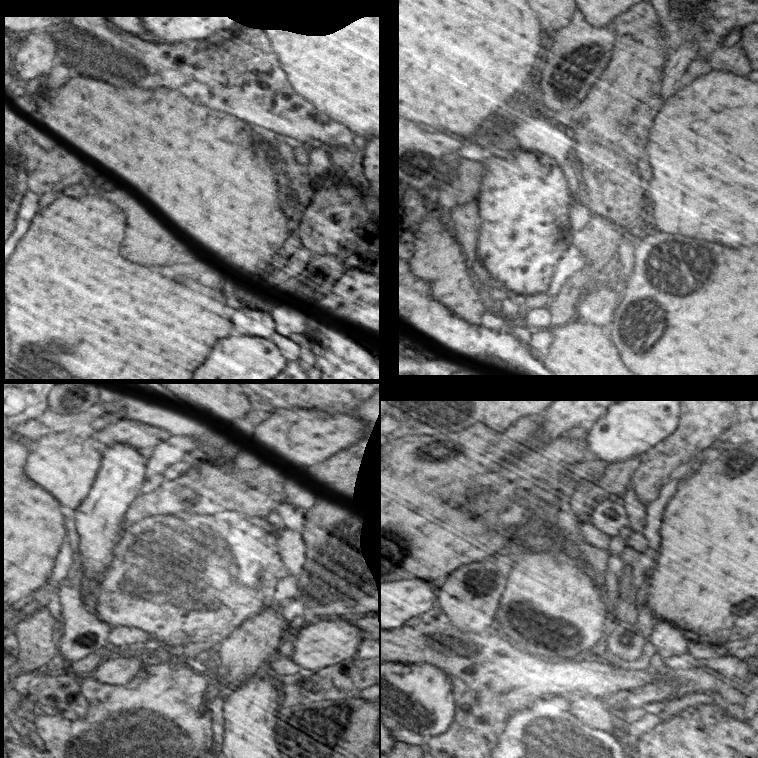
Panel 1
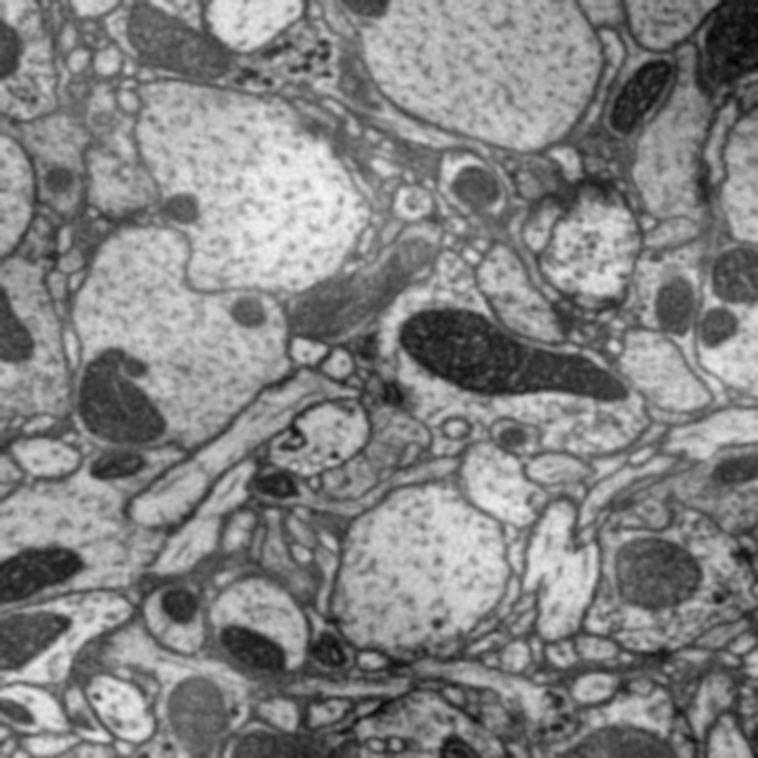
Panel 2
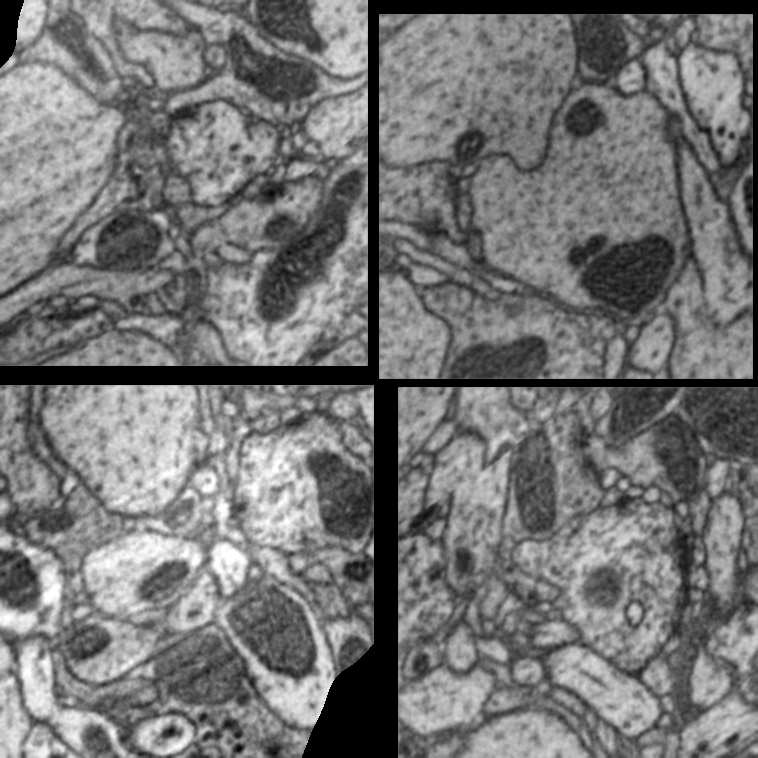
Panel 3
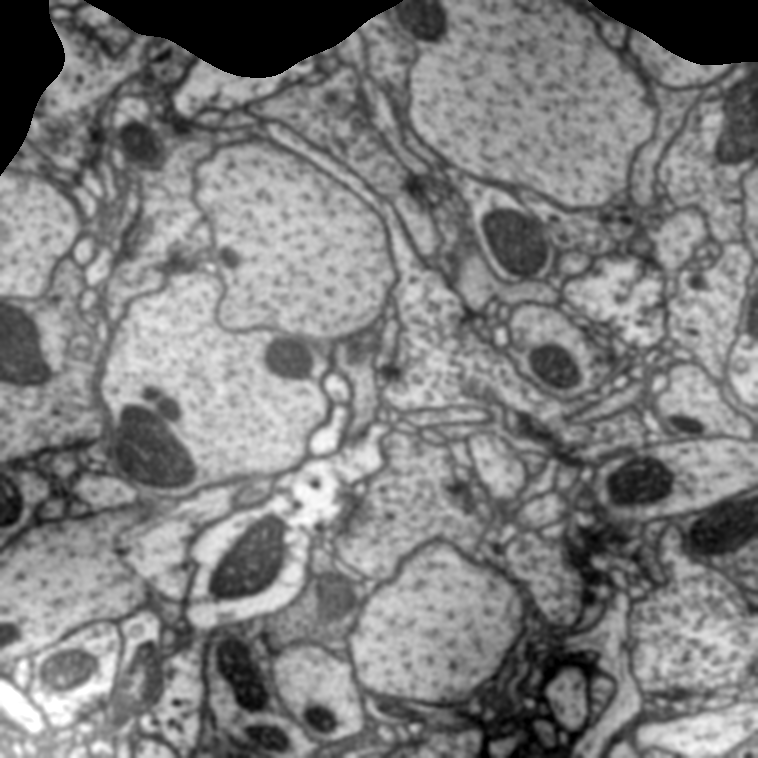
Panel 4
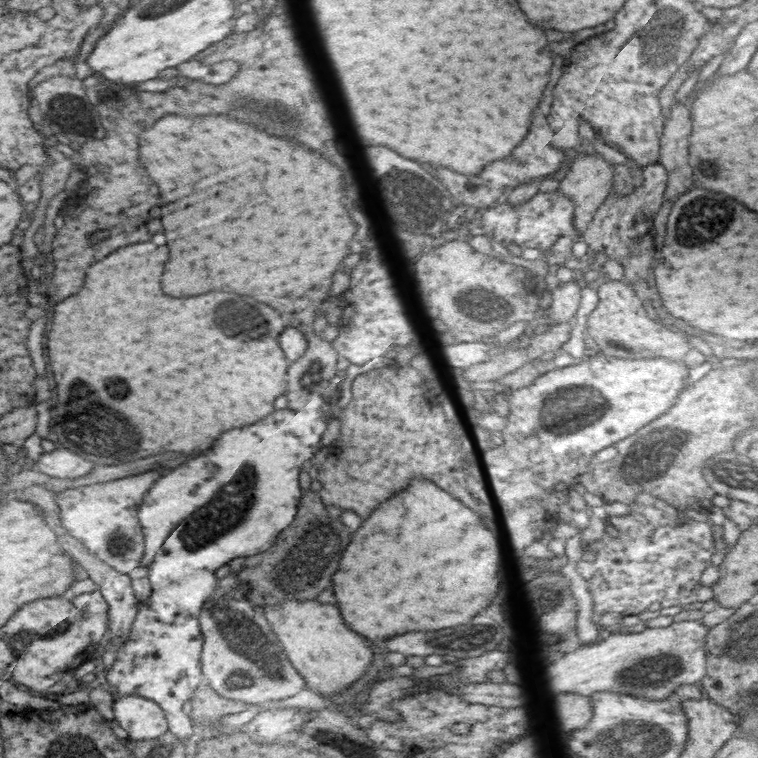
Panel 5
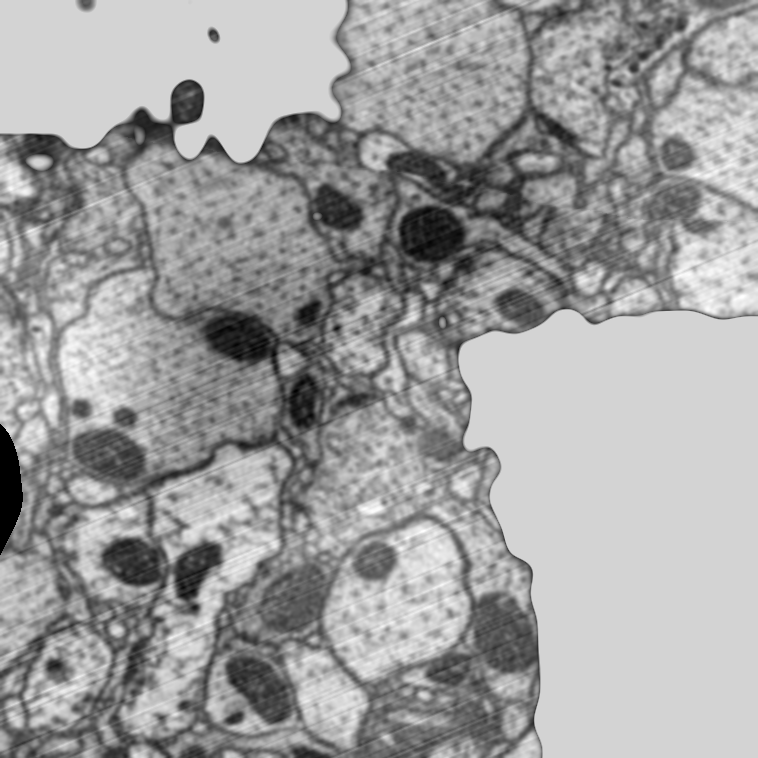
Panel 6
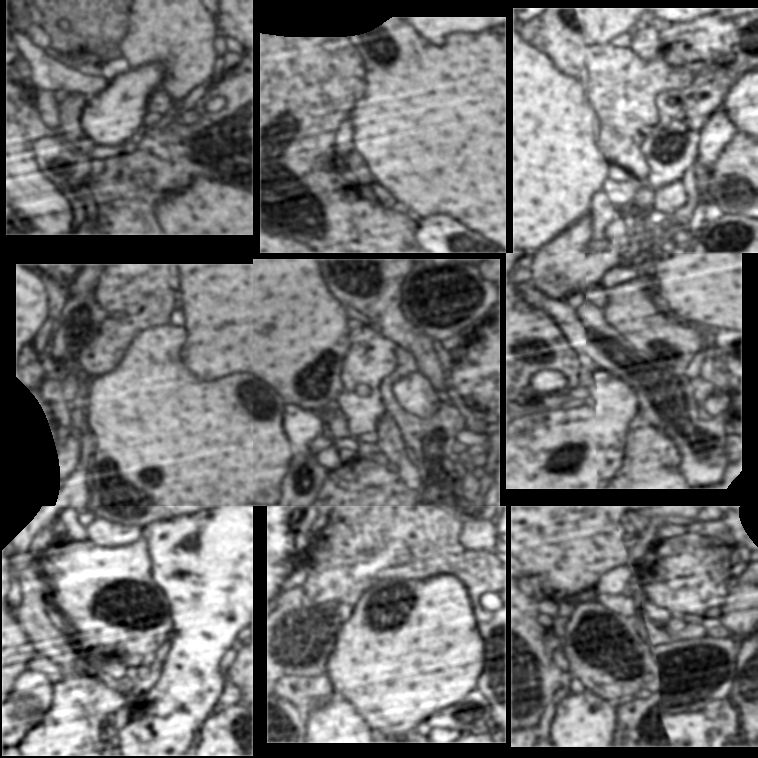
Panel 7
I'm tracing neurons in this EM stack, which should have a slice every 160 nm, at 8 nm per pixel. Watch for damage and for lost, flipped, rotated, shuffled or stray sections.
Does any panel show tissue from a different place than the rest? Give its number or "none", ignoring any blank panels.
none

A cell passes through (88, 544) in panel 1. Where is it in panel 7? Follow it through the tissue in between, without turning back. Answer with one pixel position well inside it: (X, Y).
(583, 730)

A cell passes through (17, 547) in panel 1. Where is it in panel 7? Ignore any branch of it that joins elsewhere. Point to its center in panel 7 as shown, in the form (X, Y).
(412, 647)

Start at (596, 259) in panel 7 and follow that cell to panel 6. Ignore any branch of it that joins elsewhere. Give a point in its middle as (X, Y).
(587, 281)

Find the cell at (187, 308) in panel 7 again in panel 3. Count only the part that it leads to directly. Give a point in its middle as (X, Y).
(501, 57)

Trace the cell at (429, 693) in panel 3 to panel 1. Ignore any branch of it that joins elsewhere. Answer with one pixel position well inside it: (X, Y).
(66, 466)

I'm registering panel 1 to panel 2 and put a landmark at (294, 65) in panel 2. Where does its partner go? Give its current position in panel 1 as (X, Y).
(215, 72)

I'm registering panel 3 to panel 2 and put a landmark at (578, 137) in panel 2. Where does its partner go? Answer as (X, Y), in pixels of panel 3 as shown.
(97, 121)

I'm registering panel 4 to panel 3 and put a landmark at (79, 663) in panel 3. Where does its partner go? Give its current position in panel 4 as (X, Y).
(199, 644)

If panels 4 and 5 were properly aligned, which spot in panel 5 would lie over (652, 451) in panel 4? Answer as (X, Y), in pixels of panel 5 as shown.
(583, 371)

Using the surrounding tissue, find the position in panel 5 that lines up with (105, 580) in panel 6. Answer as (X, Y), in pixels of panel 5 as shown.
(85, 562)

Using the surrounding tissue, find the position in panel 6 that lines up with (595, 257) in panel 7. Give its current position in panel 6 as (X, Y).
(603, 255)

